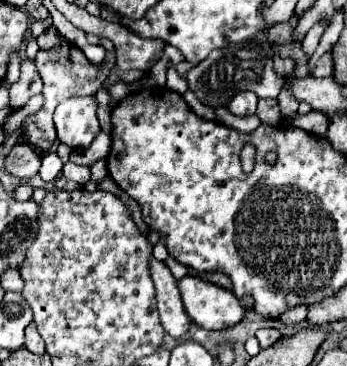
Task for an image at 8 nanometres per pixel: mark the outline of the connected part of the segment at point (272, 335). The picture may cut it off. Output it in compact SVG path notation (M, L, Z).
M260 329L260 331L256 331L256 337L258 337L258 341L260 341L260 347L262 347L262 349L268 349L268 347L272 347L282 335L280 335L280 331L276 331L276 329Z

